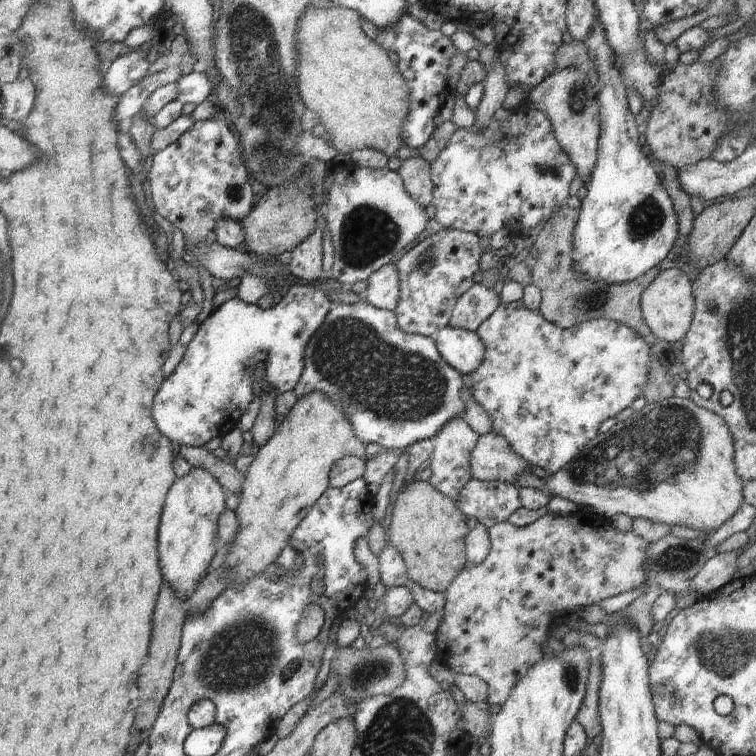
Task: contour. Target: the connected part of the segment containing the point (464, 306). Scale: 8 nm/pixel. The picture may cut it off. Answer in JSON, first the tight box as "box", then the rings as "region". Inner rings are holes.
{"box":[447,283,499,331],"region":[[[473,283],[458,298],[447,326],[475,331],[498,308],[499,300],[493,288]]]}

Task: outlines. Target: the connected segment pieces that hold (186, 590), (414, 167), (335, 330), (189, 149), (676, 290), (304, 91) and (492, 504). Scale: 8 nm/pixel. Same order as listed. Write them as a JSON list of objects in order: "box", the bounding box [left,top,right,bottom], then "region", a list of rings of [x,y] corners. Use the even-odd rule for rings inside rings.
[{"box":[158,467,227,602],"region":[[[194,467],[186,476],[177,477],[166,495],[158,534],[160,572],[173,594],[186,602],[205,578],[219,548],[217,520],[226,510],[227,497],[212,473]]]},{"box":[397,156,434,208],"region":[[[420,156],[408,157],[397,170],[406,192],[424,208],[433,202],[434,185],[430,167],[430,163]]]},{"box":[294,299,466,451],"region":[[[364,299],[355,304],[338,303],[334,308],[328,311],[325,320],[321,327],[315,332],[314,336],[308,341],[304,351],[304,370],[298,384],[295,386],[294,394],[298,399],[304,395],[309,395],[309,392],[318,391],[327,396],[337,407],[341,408],[344,415],[347,416],[351,427],[354,429],[355,435],[365,444],[371,443],[379,444],[381,448],[388,451],[407,450],[410,445],[415,442],[420,442],[424,439],[433,439],[437,432],[449,423],[455,417],[460,417],[461,414],[466,412],[465,402],[462,399],[462,375],[454,370],[438,352],[434,338],[427,337],[418,333],[404,332],[396,322],[395,312],[386,309],[379,309],[371,304],[368,304]]]},{"box":[146,115,255,247],"region":[[[221,115],[196,121],[178,140],[155,152],[149,160],[146,174],[150,180],[148,195],[155,210],[154,216],[166,219],[182,231],[190,247],[216,243],[218,219],[240,222],[255,205],[252,203],[252,180],[238,138]]]},{"box":[641,266,695,341],"region":[[[680,266],[660,270],[659,275],[641,294],[641,311],[649,329],[658,340],[681,341],[690,328],[695,311],[695,298],[691,280]]]},{"box":[297,6,410,158],"region":[[[307,6],[307,11],[297,22],[298,92],[306,108],[318,113],[320,122],[331,136],[331,146],[338,153],[346,154],[353,150],[371,148],[383,152],[388,158],[399,156],[399,150],[406,148],[401,130],[403,120],[410,112],[410,88],[385,50],[364,33],[360,26],[360,17],[361,14],[354,9]]]},{"box":[456,478,521,528],"region":[[[471,478],[456,500],[464,515],[488,528],[506,521],[521,507],[519,488],[504,481],[479,481]]]}]

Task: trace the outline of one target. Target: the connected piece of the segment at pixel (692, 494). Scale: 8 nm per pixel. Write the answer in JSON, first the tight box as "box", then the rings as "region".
{"box":[542,397,745,532],"region":[[[670,397],[655,403],[648,403],[639,411],[634,411],[624,422],[618,422],[612,430],[608,430],[606,434],[598,433],[586,446],[585,451],[573,458],[564,468],[555,472],[553,476],[542,479],[546,483],[546,492],[552,496],[560,496],[566,500],[572,500],[577,505],[586,505],[592,508],[592,515],[604,517],[610,520],[614,514],[626,514],[630,518],[644,519],[663,525],[668,525],[670,528],[676,526],[687,526],[694,530],[710,530],[714,532],[718,530],[726,521],[729,521],[733,514],[738,512],[738,509],[745,503],[743,497],[743,480],[736,474],[734,460],[735,446],[730,429],[724,422],[724,419],[708,409],[699,407],[692,402],[692,399],[681,399],[680,397]]]}

